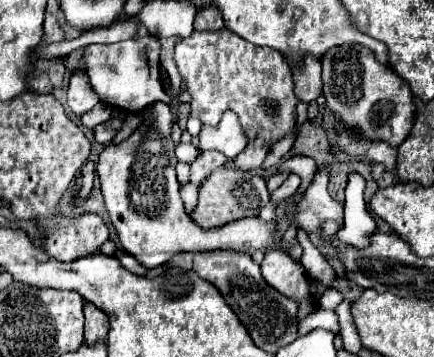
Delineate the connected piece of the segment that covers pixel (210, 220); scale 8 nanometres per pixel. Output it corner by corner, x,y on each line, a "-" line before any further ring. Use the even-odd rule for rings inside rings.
219,167
215,169
205,183
199,189
199,203
197,209
193,211
191,219
203,227
203,229
215,229
245,217
257,217
259,211
269,203
269,191
267,191
267,183
261,175
257,175
255,171
237,171
237,169
229,169
229,167

